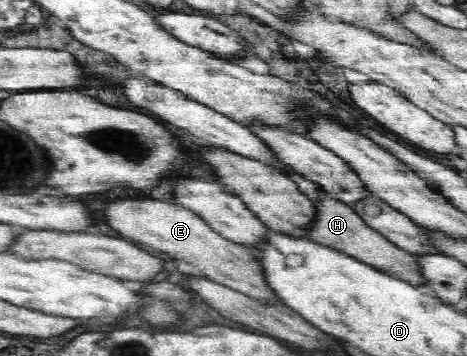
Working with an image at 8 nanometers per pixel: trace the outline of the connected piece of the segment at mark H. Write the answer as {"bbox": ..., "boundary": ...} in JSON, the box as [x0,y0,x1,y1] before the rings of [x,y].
{"bbox":[307,196,423,287],"boundary":[[[327,196],[313,203],[315,217],[313,225],[307,230],[307,234],[311,236],[314,242],[354,257],[359,262],[373,266],[379,271],[384,271],[394,278],[409,282],[415,287],[423,286],[420,265],[418,265],[415,255],[402,250],[384,238],[377,230],[370,228],[362,220],[362,217],[354,212],[352,206]]]}

